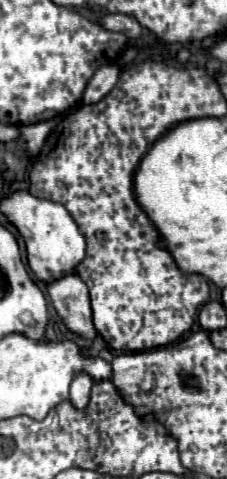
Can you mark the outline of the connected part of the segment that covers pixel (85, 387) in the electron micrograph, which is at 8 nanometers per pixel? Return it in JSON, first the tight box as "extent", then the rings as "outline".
{"extent":[70,373,92,409],"outline":[[[80,373],[70,387],[70,401],[76,409],[84,409],[90,399],[90,389],[92,389],[92,379],[86,373]]]}

